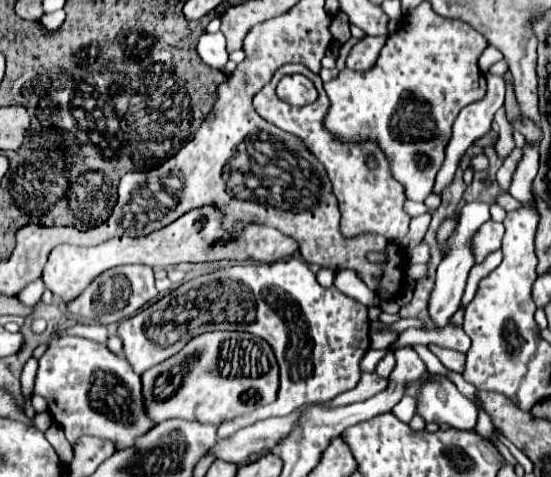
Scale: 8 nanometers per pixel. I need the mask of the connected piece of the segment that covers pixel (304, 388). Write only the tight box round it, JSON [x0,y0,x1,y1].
[119,258,369,438]

